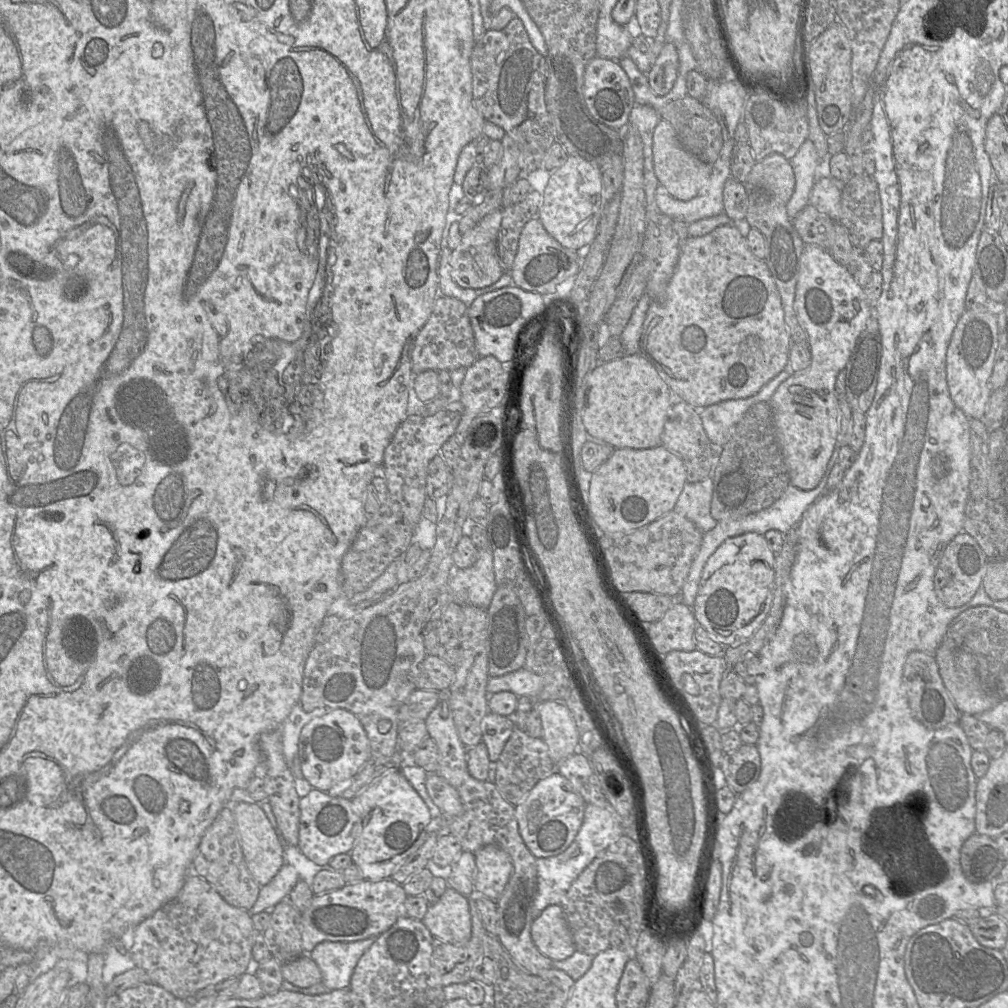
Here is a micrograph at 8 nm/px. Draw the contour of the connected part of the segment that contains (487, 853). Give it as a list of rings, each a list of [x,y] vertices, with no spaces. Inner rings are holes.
[[[486,845],[475,853],[475,893],[497,901],[512,875],[509,854],[497,845]]]

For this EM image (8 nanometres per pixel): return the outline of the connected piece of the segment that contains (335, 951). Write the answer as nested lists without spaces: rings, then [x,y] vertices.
[[[375,937],[355,942],[319,943],[308,954],[322,974],[322,984],[329,990],[349,989],[355,966],[374,943]]]

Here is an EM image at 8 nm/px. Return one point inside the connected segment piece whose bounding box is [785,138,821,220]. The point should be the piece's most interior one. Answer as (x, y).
(804, 163)

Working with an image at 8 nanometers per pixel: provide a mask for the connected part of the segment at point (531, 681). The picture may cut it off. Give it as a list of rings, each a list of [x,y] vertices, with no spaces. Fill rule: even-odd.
[[[524,667],[498,677],[489,677],[486,691],[494,694],[510,691],[516,696],[537,698],[543,687],[543,677]]]

